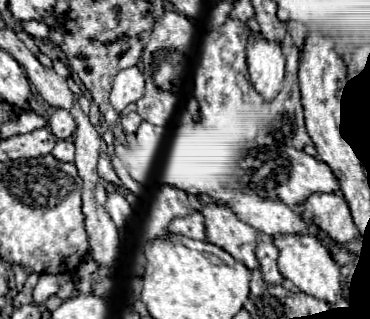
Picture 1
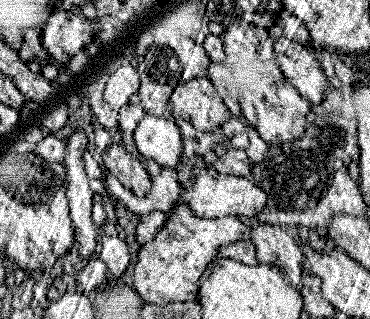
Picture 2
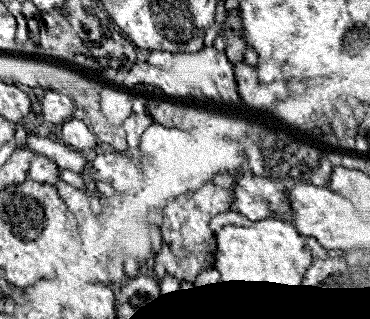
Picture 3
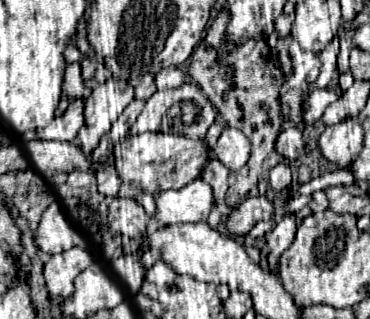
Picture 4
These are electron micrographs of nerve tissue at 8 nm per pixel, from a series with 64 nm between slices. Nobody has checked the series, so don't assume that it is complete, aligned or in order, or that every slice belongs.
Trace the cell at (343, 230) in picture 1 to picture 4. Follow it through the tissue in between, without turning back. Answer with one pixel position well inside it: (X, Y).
(61, 268)

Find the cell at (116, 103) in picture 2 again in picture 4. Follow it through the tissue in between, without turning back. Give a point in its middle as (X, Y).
(232, 148)

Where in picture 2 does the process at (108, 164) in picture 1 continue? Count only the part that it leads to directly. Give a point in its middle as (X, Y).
(94, 171)

